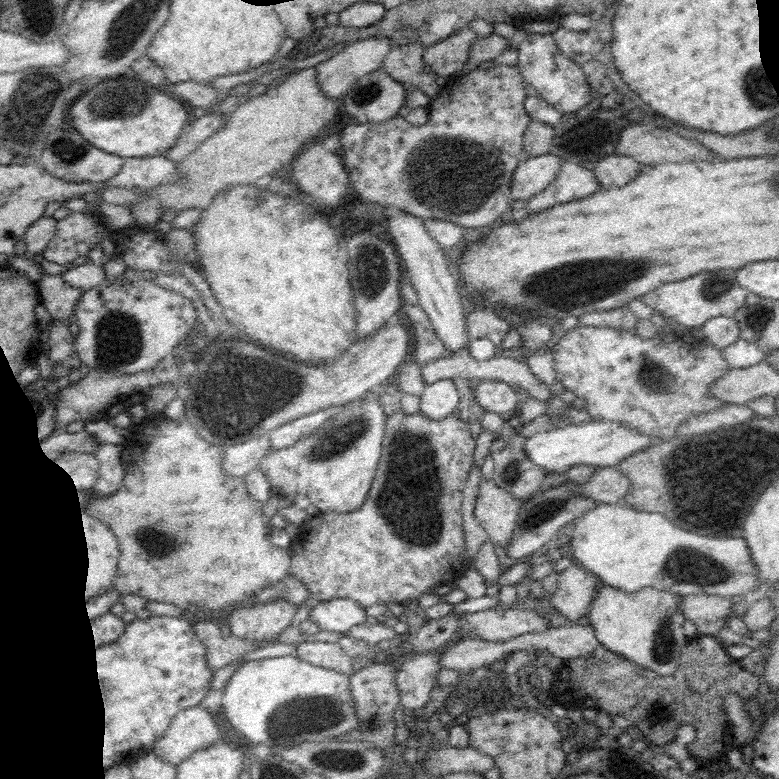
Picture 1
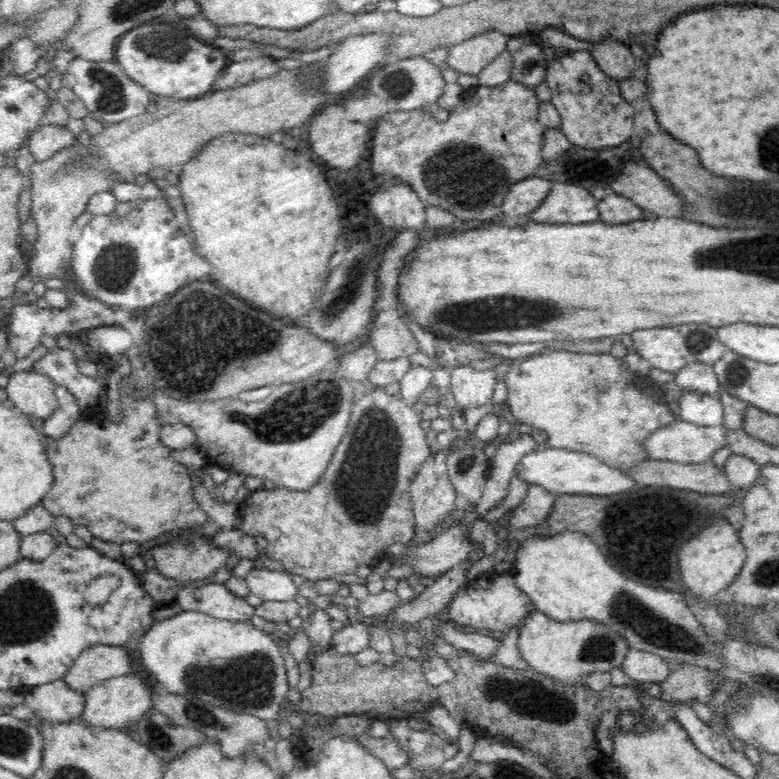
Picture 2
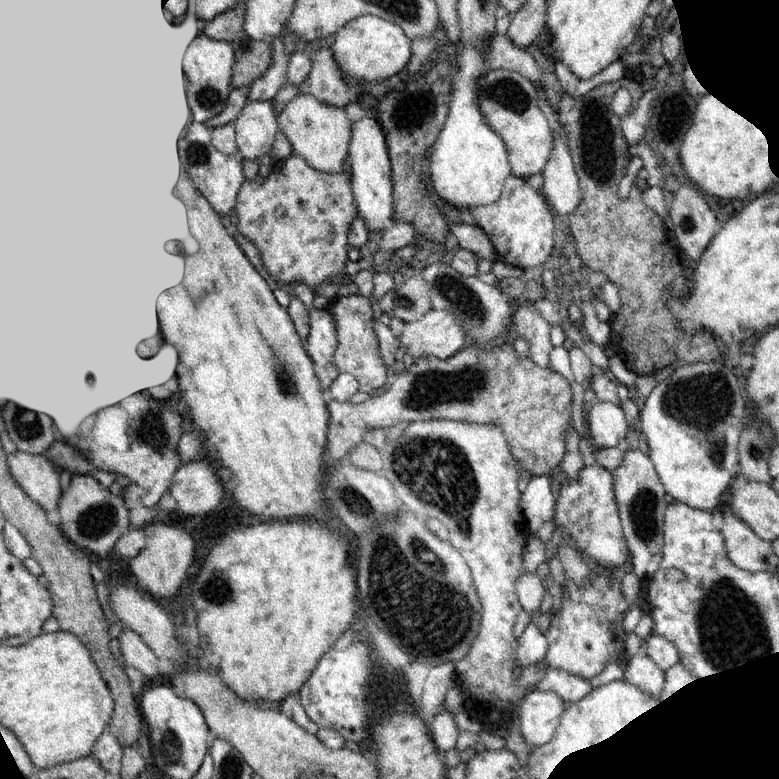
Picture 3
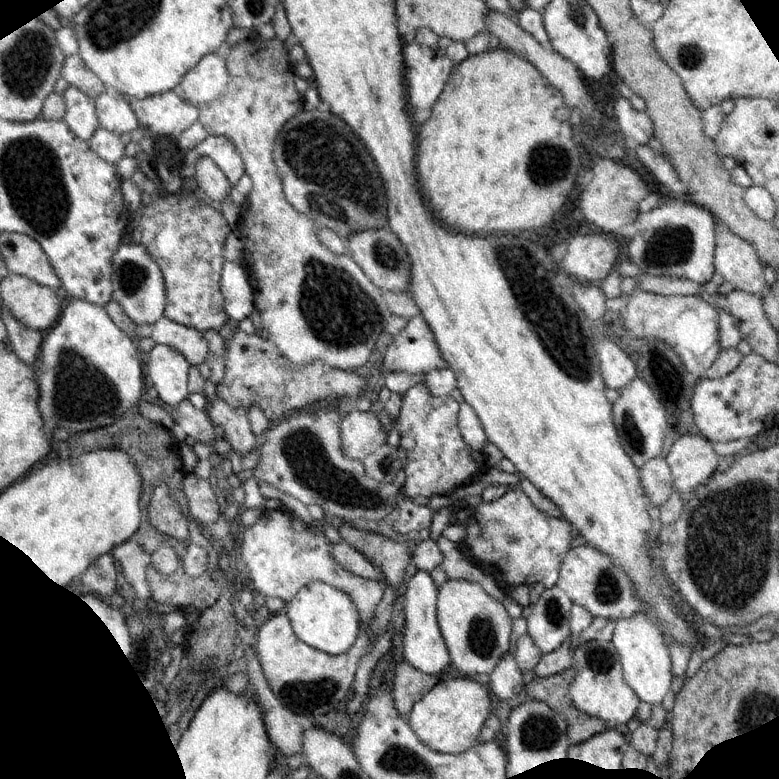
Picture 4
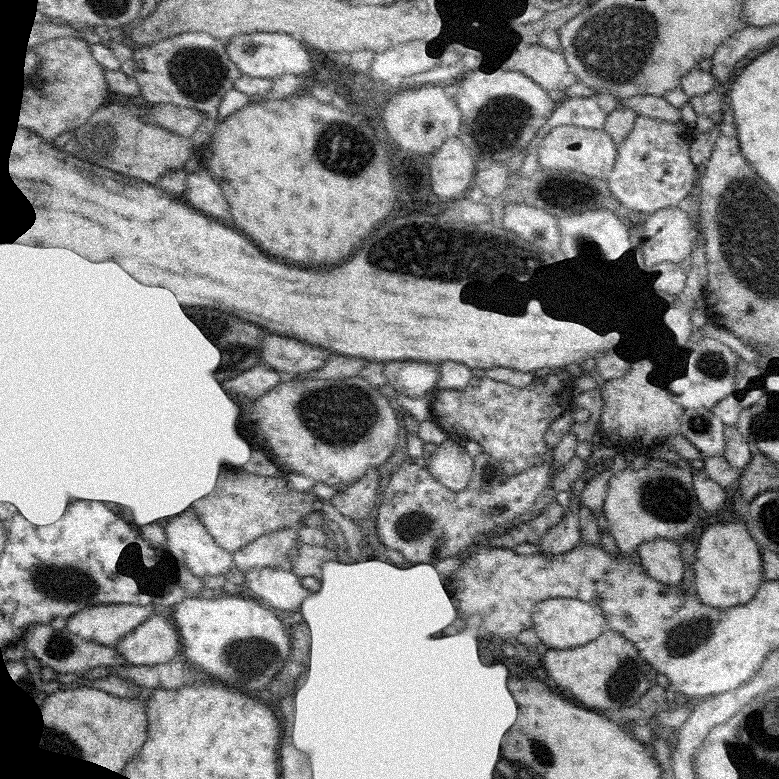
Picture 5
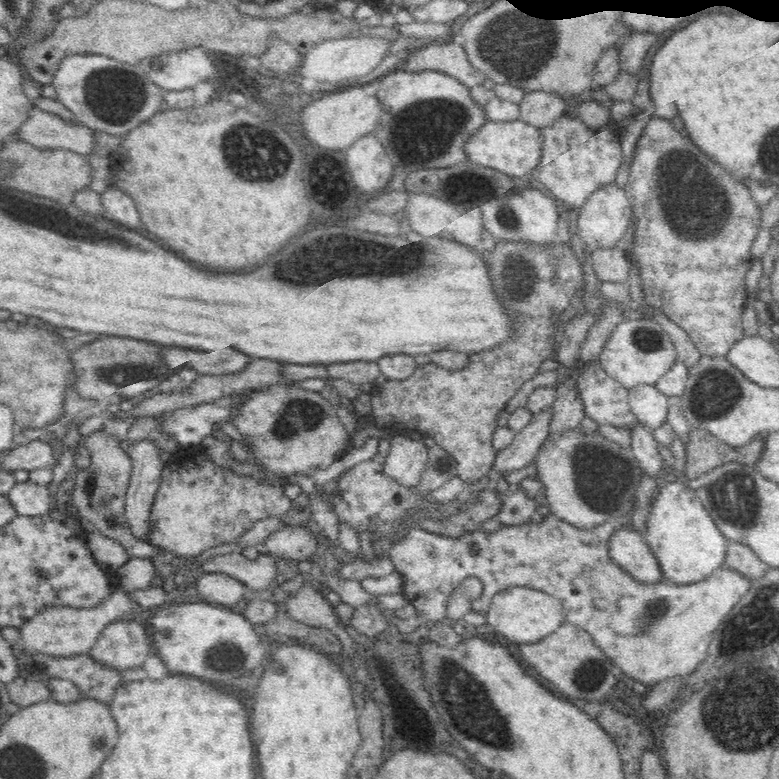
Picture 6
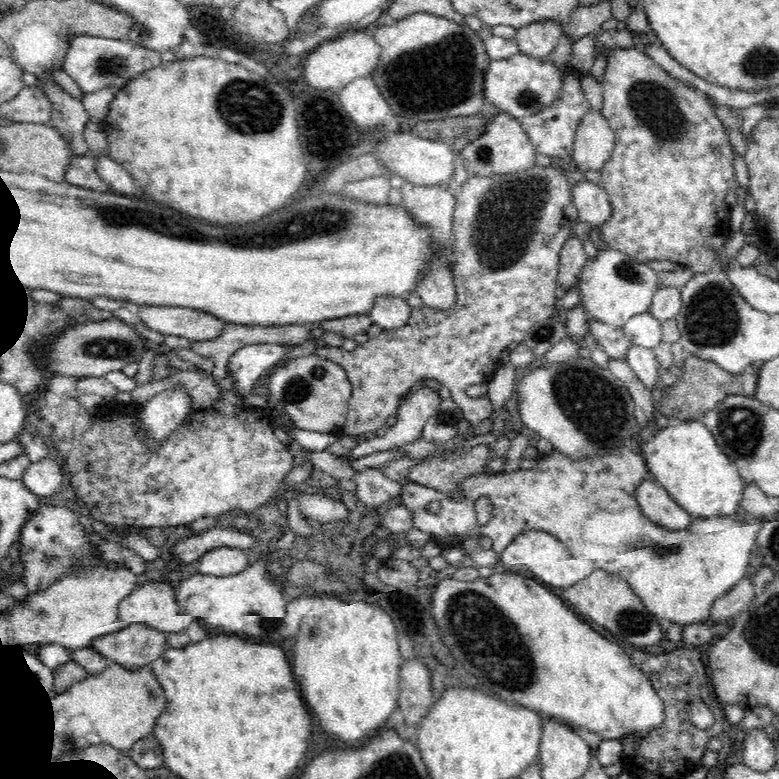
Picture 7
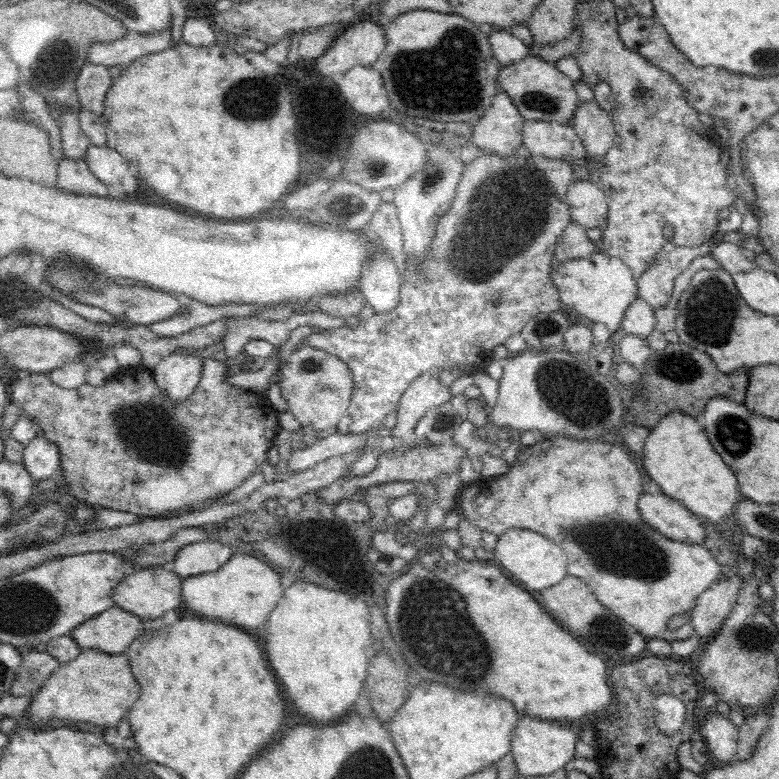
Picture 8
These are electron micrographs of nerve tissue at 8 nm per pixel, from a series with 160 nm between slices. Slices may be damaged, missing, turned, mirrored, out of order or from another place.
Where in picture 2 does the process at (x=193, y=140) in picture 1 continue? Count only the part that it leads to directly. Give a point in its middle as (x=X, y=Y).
(x=240, y=74)

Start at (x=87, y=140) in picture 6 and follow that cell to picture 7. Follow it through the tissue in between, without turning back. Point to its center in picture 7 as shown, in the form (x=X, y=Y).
(x=32, y=105)

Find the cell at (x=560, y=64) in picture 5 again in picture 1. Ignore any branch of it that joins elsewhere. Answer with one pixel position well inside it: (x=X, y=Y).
(x=446, y=58)

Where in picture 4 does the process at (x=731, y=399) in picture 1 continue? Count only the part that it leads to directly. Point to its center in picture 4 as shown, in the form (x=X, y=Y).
(x=476, y=630)

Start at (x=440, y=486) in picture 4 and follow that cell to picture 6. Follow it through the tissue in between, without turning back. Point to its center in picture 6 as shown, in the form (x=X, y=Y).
(x=460, y=409)

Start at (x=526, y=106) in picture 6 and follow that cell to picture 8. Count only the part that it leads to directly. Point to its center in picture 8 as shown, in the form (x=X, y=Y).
(x=553, y=20)

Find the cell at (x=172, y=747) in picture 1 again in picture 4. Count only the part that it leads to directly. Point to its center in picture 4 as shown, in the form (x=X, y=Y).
(x=22, y=255)

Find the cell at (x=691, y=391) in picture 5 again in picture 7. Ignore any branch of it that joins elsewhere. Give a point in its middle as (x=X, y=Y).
(x=615, y=287)

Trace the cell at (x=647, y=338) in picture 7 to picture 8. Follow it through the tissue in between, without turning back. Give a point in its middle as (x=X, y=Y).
(x=640, y=319)

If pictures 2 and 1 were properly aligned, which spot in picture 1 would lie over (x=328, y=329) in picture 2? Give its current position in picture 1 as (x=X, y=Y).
(x=347, y=349)

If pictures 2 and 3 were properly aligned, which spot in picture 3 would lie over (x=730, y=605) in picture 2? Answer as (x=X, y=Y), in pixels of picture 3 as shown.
(x=425, y=0)

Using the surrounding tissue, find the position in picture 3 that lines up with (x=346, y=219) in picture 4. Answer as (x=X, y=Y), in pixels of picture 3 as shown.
(x=419, y=563)

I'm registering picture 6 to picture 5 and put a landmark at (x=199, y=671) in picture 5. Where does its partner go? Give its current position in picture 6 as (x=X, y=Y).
(x=164, y=684)

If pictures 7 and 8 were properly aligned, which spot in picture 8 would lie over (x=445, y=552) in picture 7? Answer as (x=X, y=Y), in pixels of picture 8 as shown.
(x=440, y=554)

